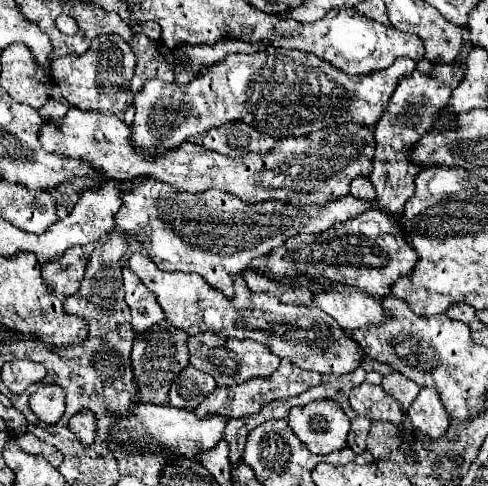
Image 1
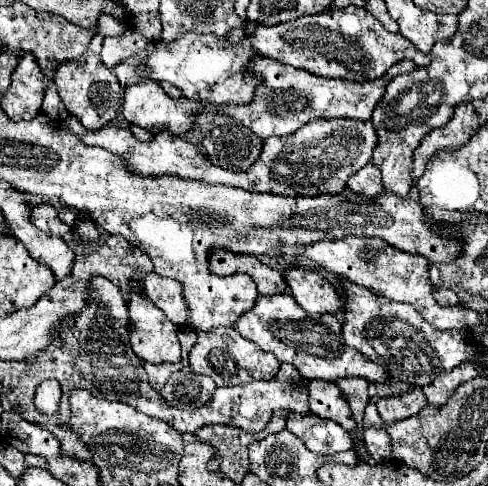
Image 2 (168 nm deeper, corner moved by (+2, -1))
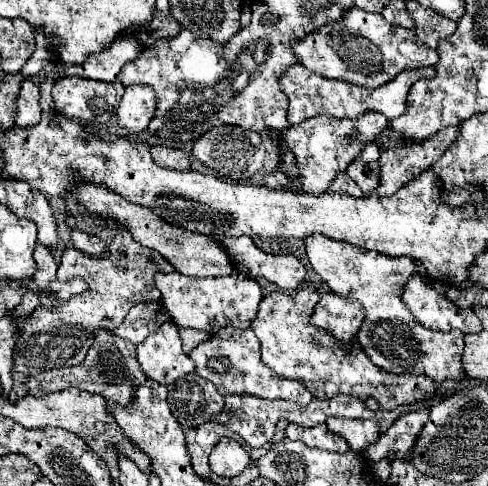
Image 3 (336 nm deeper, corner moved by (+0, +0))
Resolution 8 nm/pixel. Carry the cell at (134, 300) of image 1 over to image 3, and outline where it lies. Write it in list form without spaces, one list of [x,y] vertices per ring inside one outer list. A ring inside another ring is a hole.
[[[172,321],[150,333],[136,349],[146,377],[162,385],[172,385],[178,377],[194,371],[192,359],[182,351],[180,331]]]

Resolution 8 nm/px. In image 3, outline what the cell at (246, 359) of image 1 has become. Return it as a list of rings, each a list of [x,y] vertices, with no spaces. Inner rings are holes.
[[[224,327],[216,335],[202,341],[198,347],[194,347],[190,351],[190,359],[196,365],[196,373],[202,375],[204,379],[210,379],[222,395],[252,393],[266,399],[288,399],[300,405],[308,405],[312,401],[312,393],[306,391],[306,385],[298,383],[296,379],[278,377],[274,375],[274,371],[266,367],[266,363],[262,363],[258,339],[252,333],[252,329]]]

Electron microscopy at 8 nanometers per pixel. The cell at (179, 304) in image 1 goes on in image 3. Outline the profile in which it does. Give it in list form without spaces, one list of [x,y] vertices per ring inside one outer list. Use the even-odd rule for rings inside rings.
[[[272,291],[268,293],[258,315],[252,321],[252,331],[260,341],[262,361],[278,375],[302,381],[316,397],[334,397],[336,393],[352,393],[360,397],[376,397],[384,409],[394,409],[404,403],[414,403],[424,397],[434,395],[434,381],[414,377],[414,375],[394,375],[376,367],[366,353],[354,343],[344,343],[336,339],[330,331],[314,327],[310,323],[312,307],[298,303],[292,295]]]

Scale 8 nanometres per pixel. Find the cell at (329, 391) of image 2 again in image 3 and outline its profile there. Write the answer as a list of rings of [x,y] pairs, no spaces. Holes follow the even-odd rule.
[[[330,417],[326,421],[328,429],[340,437],[344,437],[352,451],[362,453],[366,449],[366,445],[374,443],[374,439],[378,439],[380,431],[376,427],[374,421],[366,421],[366,419],[344,419],[344,417]]]

